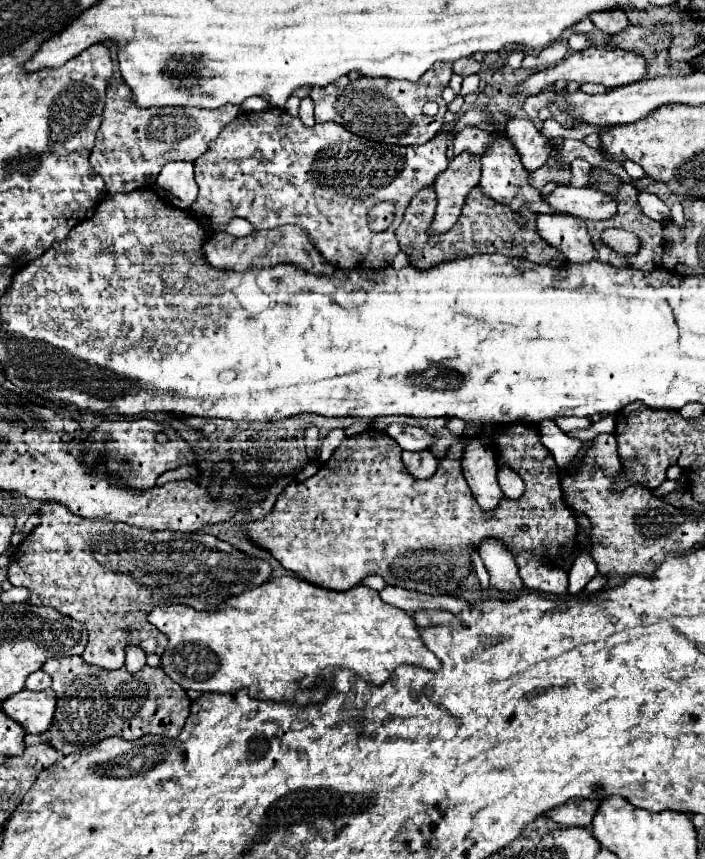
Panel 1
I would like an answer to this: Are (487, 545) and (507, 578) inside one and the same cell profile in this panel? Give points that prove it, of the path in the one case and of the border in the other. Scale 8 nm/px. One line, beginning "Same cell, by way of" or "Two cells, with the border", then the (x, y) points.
Same cell, by way of (498, 562)

